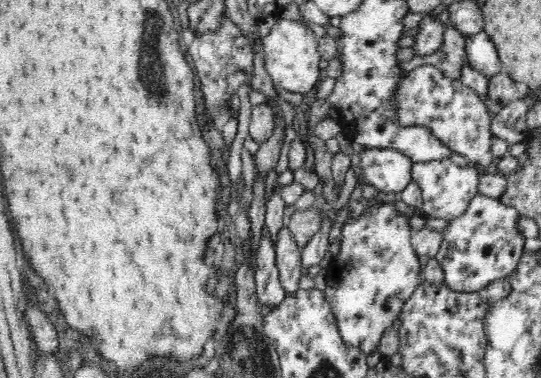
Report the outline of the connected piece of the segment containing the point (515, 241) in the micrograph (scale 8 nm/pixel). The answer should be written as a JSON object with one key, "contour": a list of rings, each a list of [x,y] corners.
{"contour":[[[477,194],[461,216],[447,222],[436,260],[444,273],[444,283],[455,292],[477,292],[494,280],[507,278],[518,266],[525,238],[518,231],[519,211],[494,197]]]}

